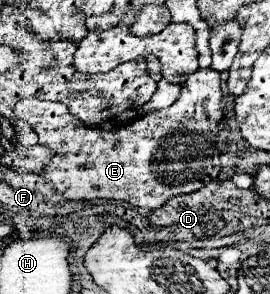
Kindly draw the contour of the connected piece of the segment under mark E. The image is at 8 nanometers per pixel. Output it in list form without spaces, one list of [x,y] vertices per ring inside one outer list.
[[[198,70],[188,76],[180,98],[156,112],[122,122],[114,130],[80,126],[64,104],[26,98],[20,102],[24,120],[36,130],[40,144],[54,152],[40,176],[66,200],[122,200],[132,206],[156,210],[170,198],[196,192],[220,172],[216,146],[222,120],[220,74]]]

